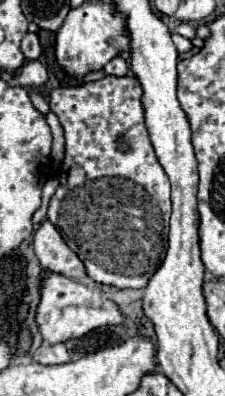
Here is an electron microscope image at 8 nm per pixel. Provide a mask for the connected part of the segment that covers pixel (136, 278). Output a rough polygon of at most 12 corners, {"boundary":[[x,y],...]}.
{"boundary":[[133,75],[57,87],[47,219],[101,285],[143,289],[171,199]]}

